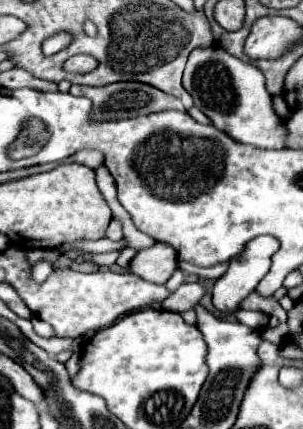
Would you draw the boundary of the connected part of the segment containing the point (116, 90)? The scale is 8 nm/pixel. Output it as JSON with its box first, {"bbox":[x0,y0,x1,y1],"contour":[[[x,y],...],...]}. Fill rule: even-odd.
{"bbox":[70,82,184,122],"contour":[[[116,82],[100,88],[90,88],[90,86],[72,86],[70,94],[86,96],[92,100],[92,118],[98,122],[104,120],[118,120],[118,118],[134,118],[140,114],[152,114],[152,112],[162,112],[162,110],[184,110],[182,102],[176,96],[164,94],[156,90],[154,86],[140,84],[140,82]]]}

